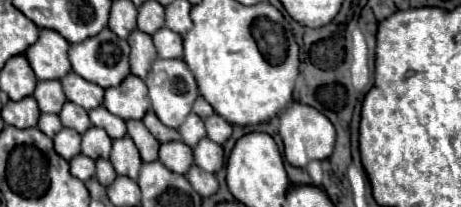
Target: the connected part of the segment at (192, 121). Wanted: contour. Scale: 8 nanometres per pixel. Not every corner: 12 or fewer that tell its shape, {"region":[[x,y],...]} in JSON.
{"region":[[190,113],[178,129],[182,141],[194,147],[204,135],[204,121]]}

